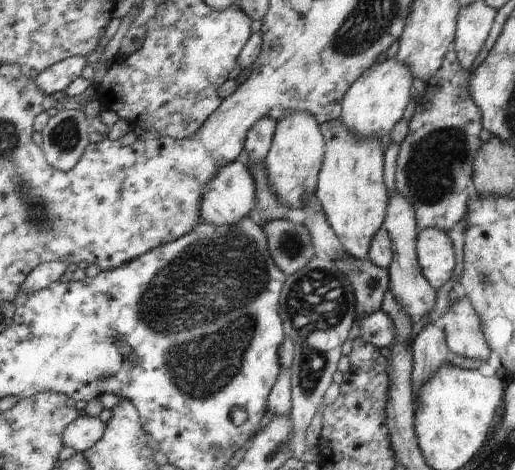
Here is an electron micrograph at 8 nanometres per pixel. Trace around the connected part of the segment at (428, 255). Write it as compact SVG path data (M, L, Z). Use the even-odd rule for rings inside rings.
M423 229L417 233L416 253L421 274L437 292L453 277L457 265L452 240L442 230Z

